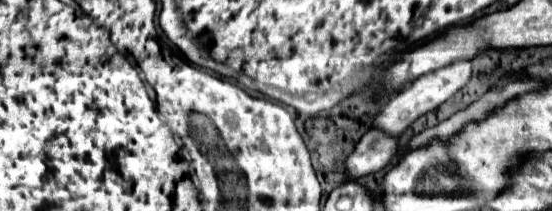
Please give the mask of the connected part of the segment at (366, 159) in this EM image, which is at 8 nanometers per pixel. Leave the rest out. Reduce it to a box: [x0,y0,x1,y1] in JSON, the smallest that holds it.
[345,131,397,181]

